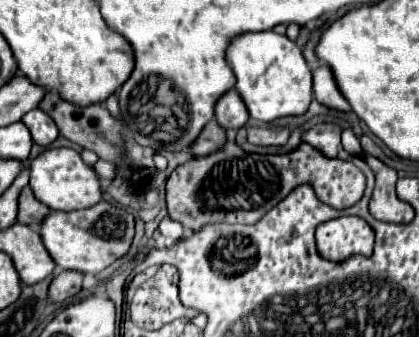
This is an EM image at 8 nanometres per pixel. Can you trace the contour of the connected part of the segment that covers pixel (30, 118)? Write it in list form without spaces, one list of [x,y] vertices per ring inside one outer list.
[[[42,109],[26,113],[22,117],[22,123],[30,129],[30,135],[32,135],[34,143],[38,143],[42,147],[52,145],[54,139],[58,137],[58,127],[54,125],[54,121]]]

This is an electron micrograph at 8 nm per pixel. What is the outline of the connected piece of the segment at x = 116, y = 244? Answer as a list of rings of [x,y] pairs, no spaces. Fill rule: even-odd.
[[[110,201],[70,213],[52,211],[42,221],[40,235],[50,257],[60,269],[98,275],[128,253],[134,239],[134,215],[122,207],[112,205]]]

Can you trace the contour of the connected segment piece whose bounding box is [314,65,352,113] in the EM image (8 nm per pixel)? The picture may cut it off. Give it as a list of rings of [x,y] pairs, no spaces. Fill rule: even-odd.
[[[322,65],[320,69],[314,71],[314,99],[328,109],[336,109],[342,113],[352,111],[350,105],[346,103],[346,99],[340,95],[340,91],[334,83],[334,77],[326,65]]]

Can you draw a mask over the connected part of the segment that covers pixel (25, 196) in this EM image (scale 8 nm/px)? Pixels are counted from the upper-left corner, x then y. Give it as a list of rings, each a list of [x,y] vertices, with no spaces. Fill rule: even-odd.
[[[24,187],[22,189],[22,195],[20,195],[20,209],[18,209],[18,223],[24,223],[32,229],[38,229],[40,227],[40,221],[50,213],[50,209],[40,203],[32,189],[30,187]],[[36,217],[38,217],[38,223],[36,223]]]

